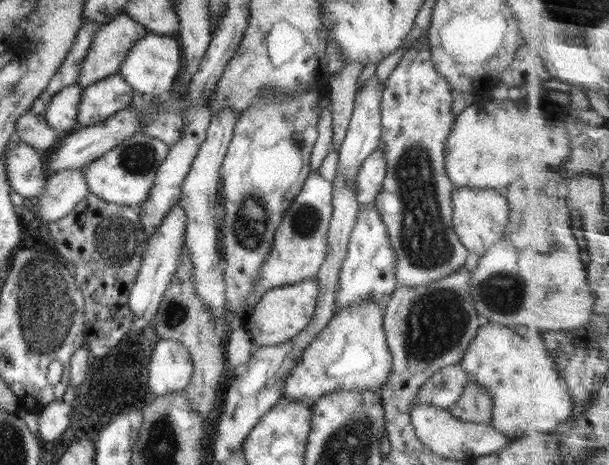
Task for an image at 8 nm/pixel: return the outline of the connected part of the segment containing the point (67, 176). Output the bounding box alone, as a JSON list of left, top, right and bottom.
[31,167,91,224]

